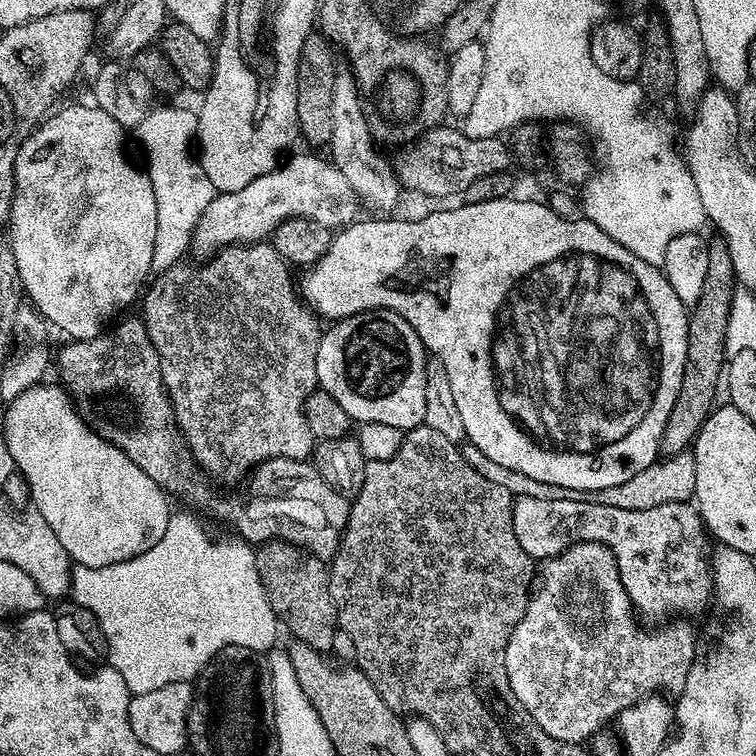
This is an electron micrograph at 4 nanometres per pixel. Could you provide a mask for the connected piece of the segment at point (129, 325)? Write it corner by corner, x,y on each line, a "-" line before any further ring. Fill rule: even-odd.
143,319
123,320
92,340
65,343
65,348
60,352
59,383
78,405
80,415
88,421
92,431
110,441
118,450
122,450
126,458
130,458
130,462
138,466
138,470
146,470
146,474
150,474
150,478
154,478
157,486
164,489
169,497
181,496
200,508
212,508
218,519
225,520
230,527
236,528
235,535
239,539
253,546
265,544
267,540
285,540
314,553
319,560
331,561
340,545
340,533
348,521
349,497
338,494
338,490
334,490
334,486
324,481
308,460
286,458
274,458
256,465
250,476
252,488
256,491
253,496
215,497
211,488
213,485
207,479
200,480
201,471
194,463
192,452
187,449
184,435
176,424
172,403
162,382
158,350
154,350
154,342
150,342
150,334

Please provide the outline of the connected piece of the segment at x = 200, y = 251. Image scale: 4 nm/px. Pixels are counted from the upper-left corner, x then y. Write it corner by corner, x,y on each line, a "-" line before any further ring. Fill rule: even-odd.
289,155
273,172
262,174
262,178
254,178
250,186
242,186
237,192
221,192
206,206
203,218
198,222
196,232
192,235
191,251
197,252
197,257
215,256
222,248
232,244
255,244
264,242
275,232
276,227
290,218
310,218
314,222
322,222
322,226
339,230
347,228
357,219
358,201
350,182
342,178
339,170
327,159
320,156

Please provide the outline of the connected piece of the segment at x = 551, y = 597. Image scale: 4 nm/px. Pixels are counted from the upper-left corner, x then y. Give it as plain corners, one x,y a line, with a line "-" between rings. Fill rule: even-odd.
582,540
579,544
571,544
562,554
551,556
548,560
543,561
535,573
528,597
528,609
522,622
518,622
518,626
514,626
514,634
510,634
506,646
504,665
506,674
510,678
510,690
514,690
514,698
518,698
518,702
522,702
522,706
526,706
530,718
534,718
534,722
543,732
550,734
550,738
561,740
564,744
583,745
585,742
591,741
592,737
607,725
604,724
607,720
615,721
620,713
631,704
636,704
641,698
660,690
656,688
669,688
672,694
681,692
686,682
686,674
690,674
690,666
696,659
698,651
697,635
695,638
692,628
688,624
691,623
668,622
655,630
641,626
634,615
632,600
626,594
624,584
620,581
620,571
611,548
593,540

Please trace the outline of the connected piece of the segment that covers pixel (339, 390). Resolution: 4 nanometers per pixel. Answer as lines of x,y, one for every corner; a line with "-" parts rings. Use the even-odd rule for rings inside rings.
375,308
369,312
359,312
337,320
323,329
318,346
316,363
316,383
354,422
383,422
385,426
402,429
416,428
424,423
426,414
426,366
430,359
422,338
398,314
385,308

